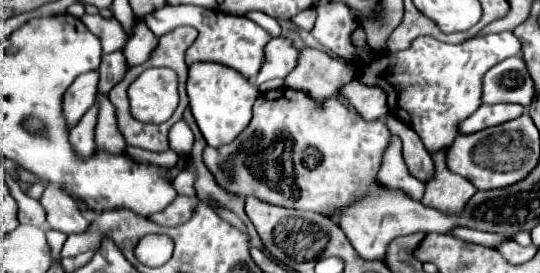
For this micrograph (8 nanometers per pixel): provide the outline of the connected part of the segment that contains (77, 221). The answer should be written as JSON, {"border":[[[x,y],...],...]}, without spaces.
{"border":[[[57,185],[47,187],[47,191],[41,195],[39,203],[47,211],[47,223],[51,229],[61,233],[85,233],[89,227],[89,221],[83,217],[83,211],[79,209],[79,203],[69,195],[63,193]]]}

